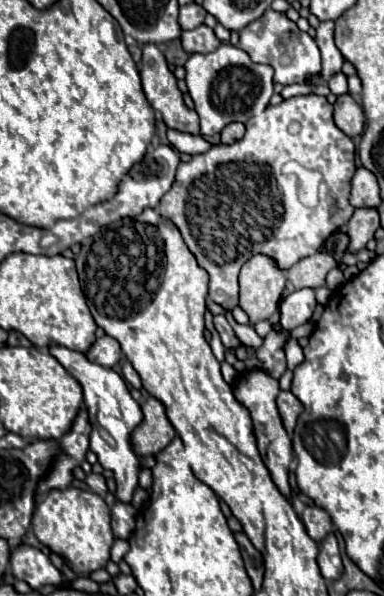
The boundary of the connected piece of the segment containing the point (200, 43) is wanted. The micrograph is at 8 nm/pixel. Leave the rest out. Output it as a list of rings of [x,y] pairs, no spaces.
[[[199,25],[197,29],[183,31],[181,33],[181,45],[185,53],[211,53],[211,49],[217,49],[221,41],[215,37],[213,29],[207,25]]]

